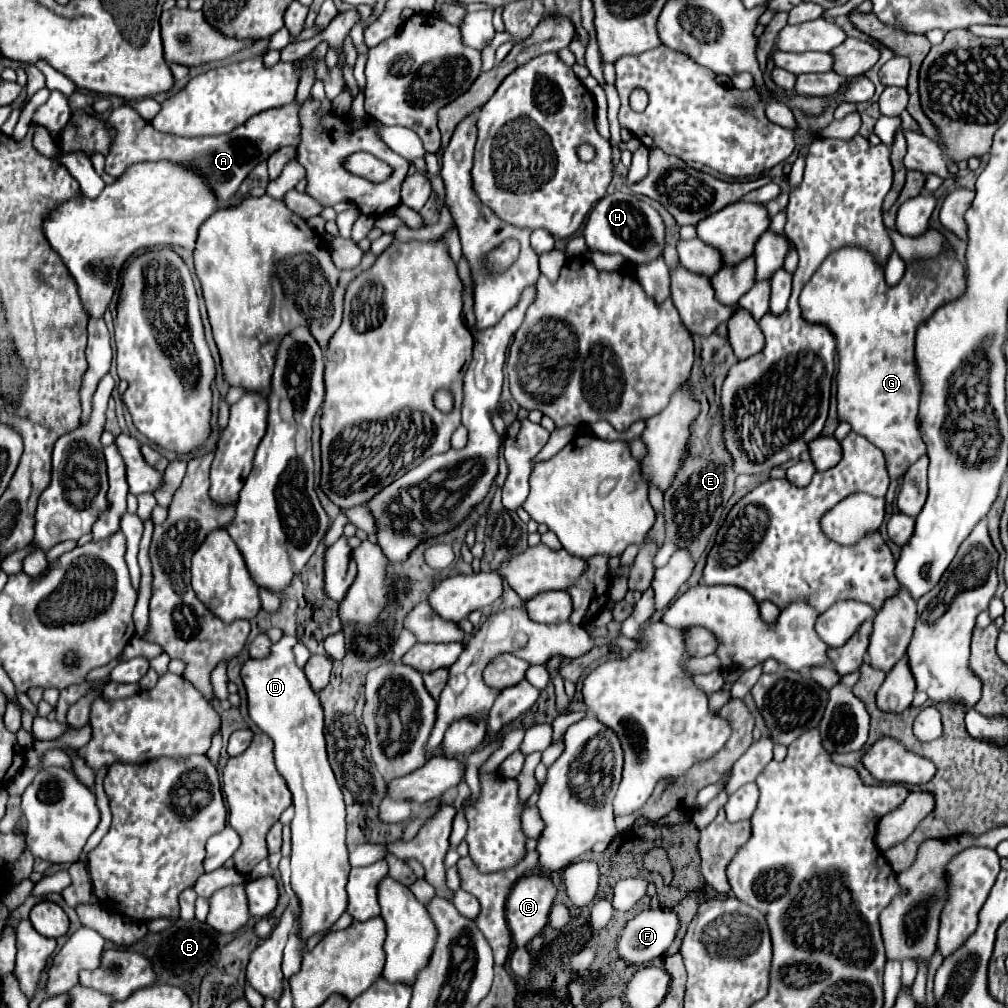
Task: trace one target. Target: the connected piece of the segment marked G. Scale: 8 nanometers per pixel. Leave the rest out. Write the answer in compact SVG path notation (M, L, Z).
M847 245L839 251L829 253L821 267L813 273L799 295L799 305L803 319L809 323L825 325L831 329L837 343L837 417L847 421L851 429L879 447L887 461L887 471L891 479L901 477L913 461L925 453L925 443L919 433L917 405L921 399L921 383L915 367L915 331L917 325L933 313L933 309L957 299L965 289L963 265L955 251L945 251L937 257L913 259L905 267L905 275L897 285L887 285L881 265L873 261L867 249Z

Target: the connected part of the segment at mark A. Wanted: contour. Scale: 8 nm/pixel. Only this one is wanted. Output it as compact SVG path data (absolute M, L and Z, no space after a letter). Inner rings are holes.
M293 101L289 105L269 109L263 113L253 115L247 123L233 129L227 135L217 137L177 137L171 133L161 133L153 129L149 121L143 121L131 107L117 107L111 111L105 127L115 129L117 135L113 137L113 147L109 149L105 157L105 173L111 177L119 177L129 165L139 161L159 161L159 159L171 159L179 163L187 163L197 167L205 173L211 187L215 189L217 197L221 201L227 201L235 191L239 189L241 181L249 175L249 171L267 159L271 153L279 151L281 147L297 147L301 139L301 123L299 123L299 111L301 103Z

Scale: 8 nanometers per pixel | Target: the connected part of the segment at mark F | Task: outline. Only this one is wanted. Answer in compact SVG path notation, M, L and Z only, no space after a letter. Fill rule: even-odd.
M647 909L633 917L619 937L619 957L647 965L655 957L661 957L673 943L679 919L669 909Z

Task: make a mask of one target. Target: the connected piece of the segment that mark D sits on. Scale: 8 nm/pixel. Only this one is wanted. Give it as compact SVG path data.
M283 635L277 643L271 645L271 653L263 659L247 659L241 667L241 679L247 691L247 709L251 721L271 737L275 765L279 773L285 777L289 791L293 793L293 807L295 817L291 821L293 833L293 851L291 851L291 885L301 899L303 913L301 913L301 935L309 939L317 931L329 929L343 913L347 905L347 875L351 871L347 859L347 845L345 845L345 803L343 793L337 785L333 769L327 759L325 751L325 737L323 737L323 709L319 703L317 693L311 689L305 673L301 667L295 665L293 647L297 645L297 637Z

